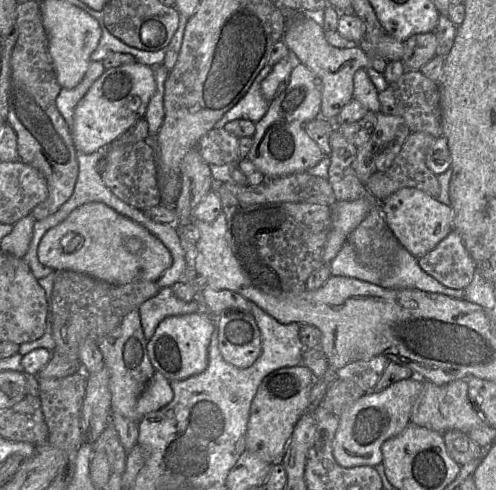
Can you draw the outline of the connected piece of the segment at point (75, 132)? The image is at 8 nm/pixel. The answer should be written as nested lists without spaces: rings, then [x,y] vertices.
[[[140,62],[105,70],[75,108],[70,131],[76,151],[91,154],[106,150],[120,135],[144,117],[155,89],[153,68]]]

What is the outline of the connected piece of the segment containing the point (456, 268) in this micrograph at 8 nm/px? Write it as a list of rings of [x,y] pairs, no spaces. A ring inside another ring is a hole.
[[[452,230],[433,250],[418,259],[419,266],[445,287],[464,290],[474,278],[476,264],[467,251],[462,238]]]

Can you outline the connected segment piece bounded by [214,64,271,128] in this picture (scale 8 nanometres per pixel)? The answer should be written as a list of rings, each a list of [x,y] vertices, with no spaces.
[[[266,64],[253,81],[245,96],[216,122],[214,128],[224,128],[226,123],[239,119],[247,119],[257,123],[265,116],[269,102],[262,96],[261,84],[270,71],[271,67]]]

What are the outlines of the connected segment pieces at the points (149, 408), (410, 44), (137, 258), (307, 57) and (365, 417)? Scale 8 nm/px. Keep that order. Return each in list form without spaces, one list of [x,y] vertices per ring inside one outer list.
[[[156,371],[138,398],[136,412],[140,418],[169,404],[174,397],[170,381]]]
[[[434,32],[417,34],[407,39],[404,44],[402,63],[404,71],[420,71],[436,56],[437,38]]]
[[[101,202],[86,203],[45,233],[38,247],[39,262],[53,270],[80,272],[111,284],[157,281],[172,265],[168,248],[141,224]]]
[[[301,9],[287,11],[286,28],[282,40],[296,60],[316,75],[321,91],[320,116],[334,122],[343,107],[353,100],[355,73],[360,69],[371,67],[369,57],[359,46],[339,49],[330,45],[325,38],[325,30],[318,16]]]
[[[417,376],[396,382],[381,392],[369,392],[344,408],[333,439],[333,456],[344,468],[375,467],[382,463],[381,447],[411,422],[412,406],[424,381]]]

